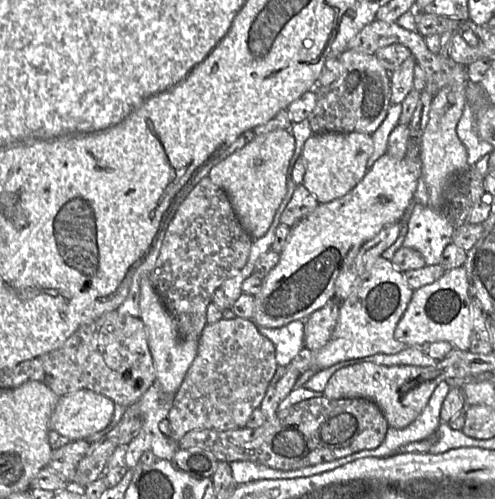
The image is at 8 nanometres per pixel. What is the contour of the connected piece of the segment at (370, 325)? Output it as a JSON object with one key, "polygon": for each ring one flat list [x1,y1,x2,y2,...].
{"polygon":[[379,256,366,273,366,278,340,303,338,321,328,343,312,353,304,348,286,367,285,374,275,385,280,402,293,390,299,376,308,369,323,370,339,362,376,354,397,354,405,349,406,345,394,338,394,331,412,299,413,292,404,274,391,261]]}

